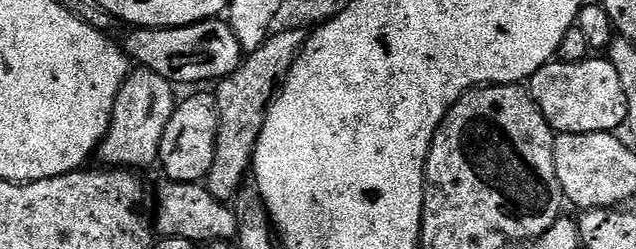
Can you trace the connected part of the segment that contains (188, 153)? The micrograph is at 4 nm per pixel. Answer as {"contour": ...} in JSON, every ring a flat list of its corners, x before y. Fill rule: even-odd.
{"contour":[[210,92,195,93,176,104,173,117,166,126,165,134,159,146,159,165,162,165,170,182,202,182,212,168,213,153,216,152,215,97]]}

